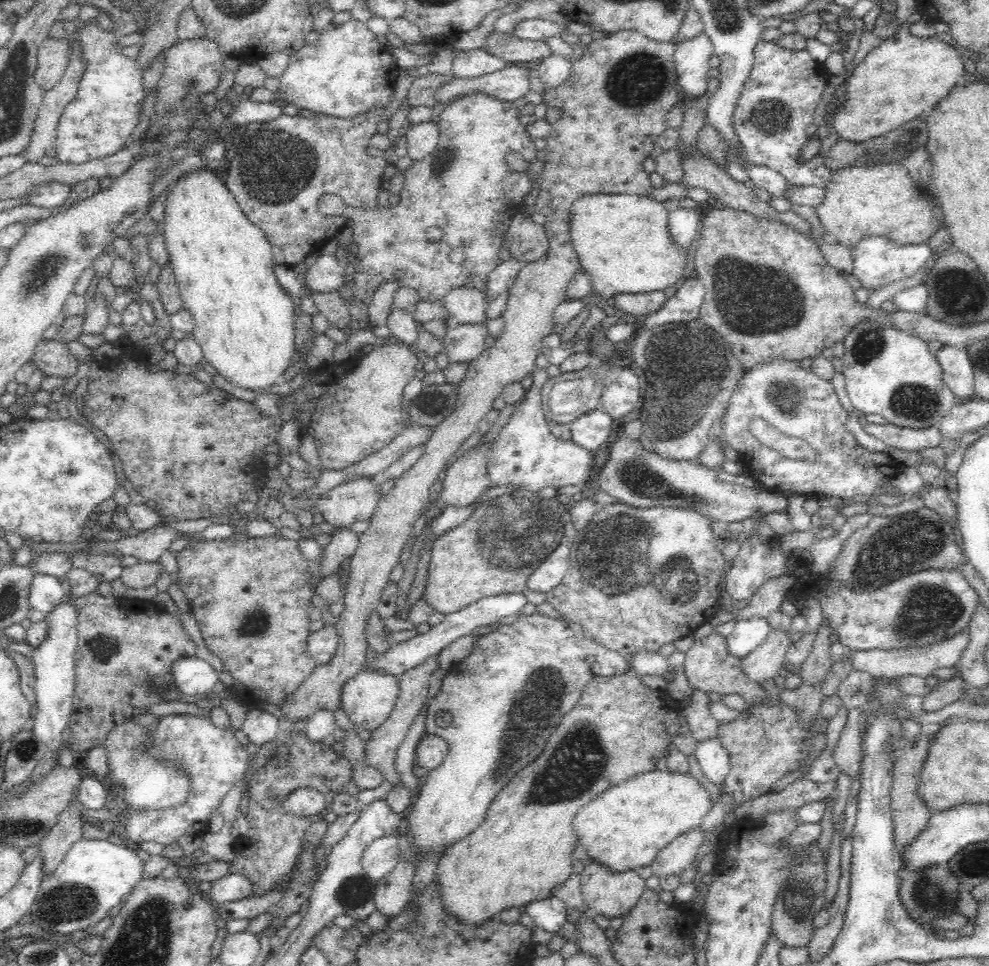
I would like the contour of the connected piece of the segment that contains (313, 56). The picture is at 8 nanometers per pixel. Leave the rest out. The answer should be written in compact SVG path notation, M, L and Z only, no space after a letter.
M350 19L348 22L335 27L322 29L318 40L305 44L291 55L290 66L279 78L279 90L285 92L285 100L294 104L298 109L306 108L314 113L330 116L358 116L374 106L388 106L394 94L394 76L392 70L386 76L378 74L378 54L382 52L382 43L376 40L376 35L366 27L366 22Z

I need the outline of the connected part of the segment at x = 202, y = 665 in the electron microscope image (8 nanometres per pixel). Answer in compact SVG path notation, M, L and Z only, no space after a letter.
M196 655L175 660L171 668L179 692L184 696L203 696L212 691L219 680L216 670Z

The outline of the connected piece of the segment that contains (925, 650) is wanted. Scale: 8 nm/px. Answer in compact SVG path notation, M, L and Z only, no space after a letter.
M968 627L960 632L956 632L954 636L944 640L938 640L934 644L926 644L926 646L918 646L912 648L894 648L890 650L872 649L865 651L852 651L851 663L856 670L866 672L870 676L885 676L885 678L900 678L903 676L921 676L926 678L933 674L937 668L954 667L959 663L961 654L966 650L969 641Z

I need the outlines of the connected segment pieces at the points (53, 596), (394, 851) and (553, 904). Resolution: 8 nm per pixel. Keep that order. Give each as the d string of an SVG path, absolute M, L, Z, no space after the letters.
M36 572L31 582L27 607L43 613L50 612L50 608L54 608L66 596L58 577Z
M397 834L373 840L362 854L364 872L372 881L380 880L396 866L398 850Z
M550 896L526 905L525 912L533 918L534 926L554 933L566 924L568 907L563 900Z

